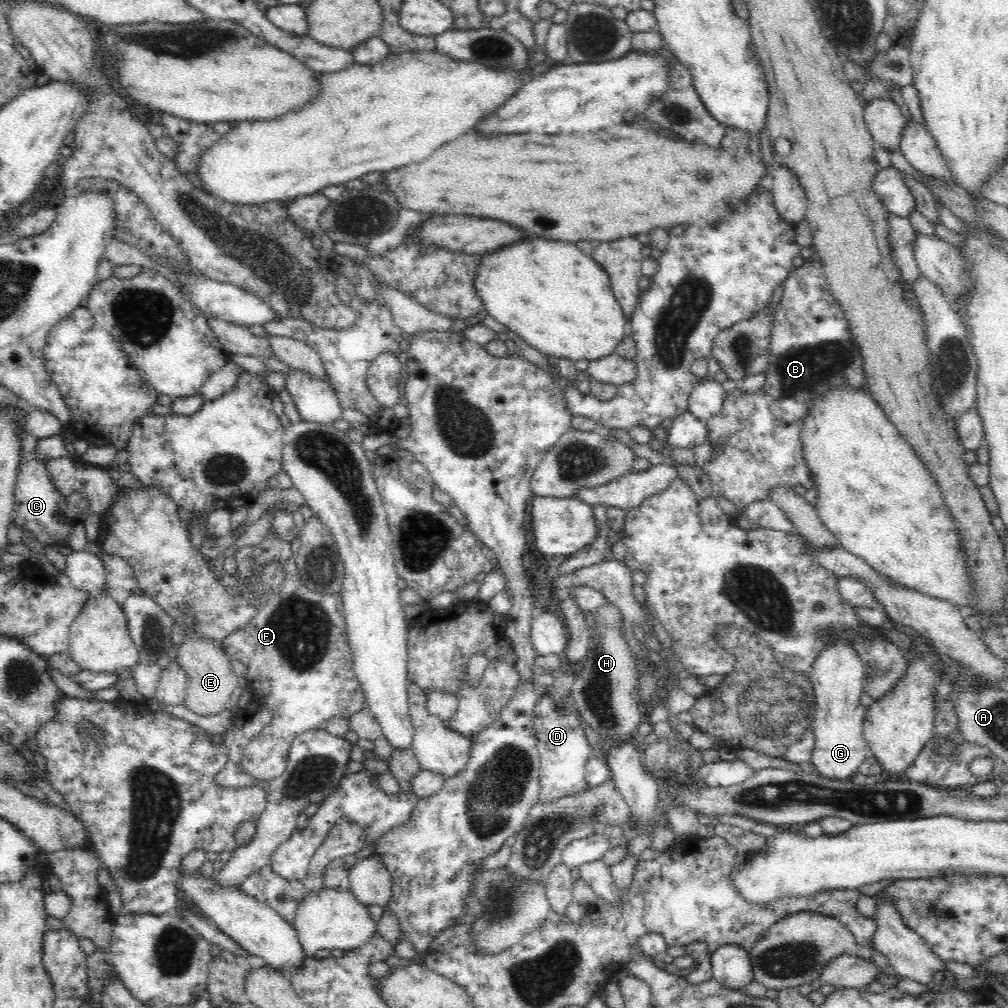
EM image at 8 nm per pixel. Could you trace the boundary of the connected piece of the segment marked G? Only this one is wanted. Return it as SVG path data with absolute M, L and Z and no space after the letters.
M834 640L818 654L808 672L808 679L814 687L817 711L812 724L815 737L814 750L810 760L813 772L824 779L851 780L867 756L870 749L863 736L865 709L860 705L863 692L865 666L854 647L845 640Z

